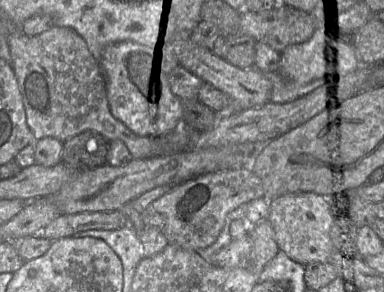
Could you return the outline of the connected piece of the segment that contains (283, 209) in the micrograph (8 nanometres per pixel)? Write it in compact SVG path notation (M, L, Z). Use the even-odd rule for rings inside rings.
M311 192L290 193L271 200L267 217L279 250L304 266L312 262L329 262L334 251L330 239L334 218L327 198Z

